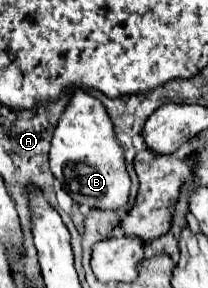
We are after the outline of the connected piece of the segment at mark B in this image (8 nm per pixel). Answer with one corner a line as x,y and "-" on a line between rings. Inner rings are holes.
83,89
75,91
53,131
49,163
55,179
75,203
113,211
127,205
131,179
125,169
123,149
115,139
113,123
103,103

